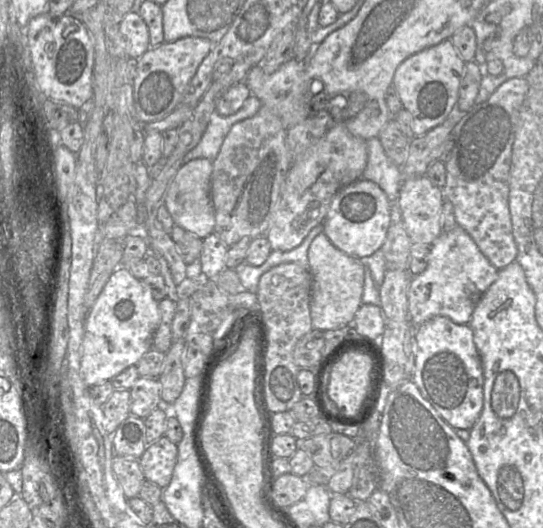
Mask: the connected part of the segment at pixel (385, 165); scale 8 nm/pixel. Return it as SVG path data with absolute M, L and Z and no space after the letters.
M371 138L366 143L367 165L361 178L376 183L390 203L397 202L403 183L401 167L388 158L378 138Z

